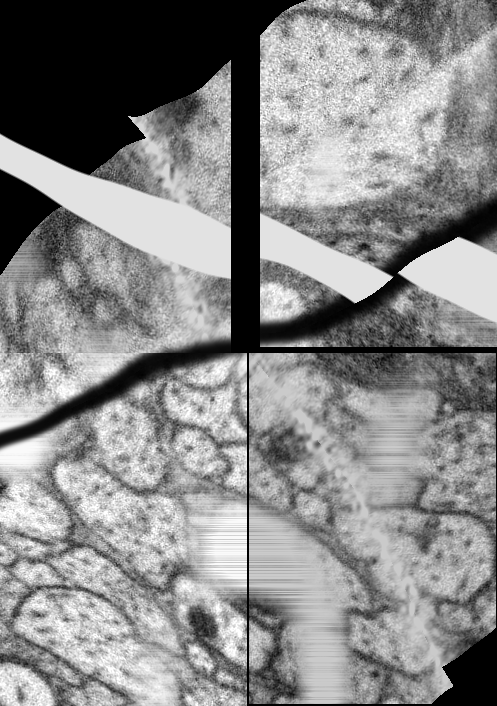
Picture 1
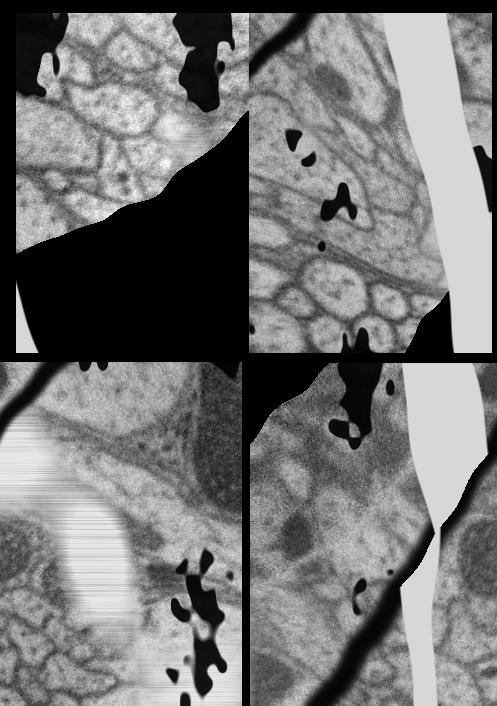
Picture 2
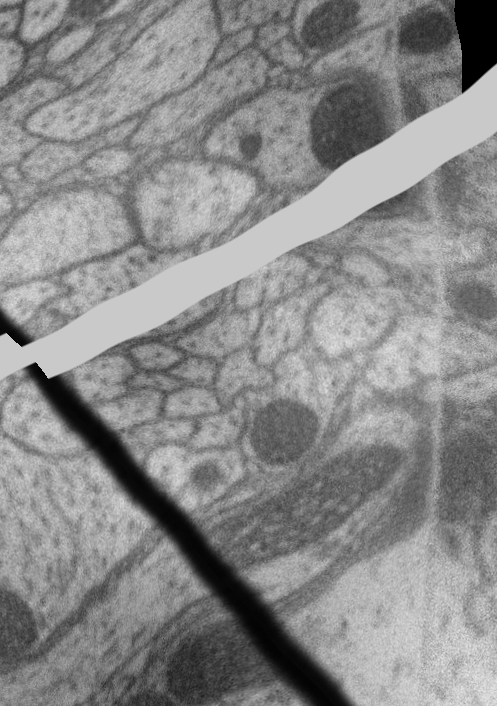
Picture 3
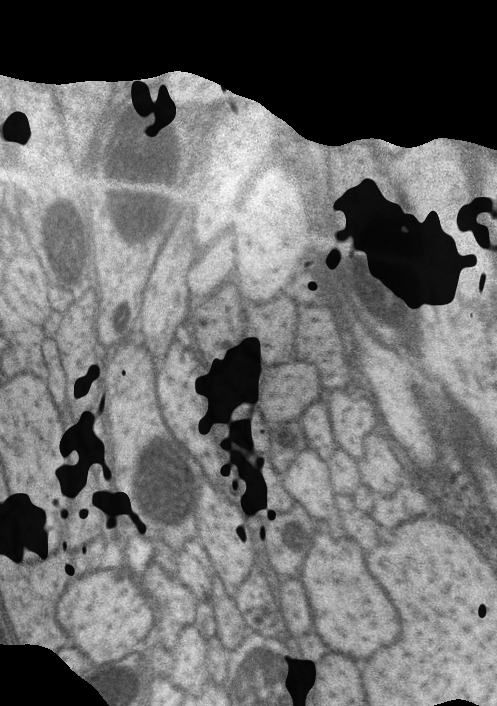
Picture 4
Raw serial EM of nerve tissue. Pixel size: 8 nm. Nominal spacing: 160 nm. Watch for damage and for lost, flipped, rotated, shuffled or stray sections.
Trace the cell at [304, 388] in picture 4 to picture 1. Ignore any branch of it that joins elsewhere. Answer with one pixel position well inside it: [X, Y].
[264, 408]

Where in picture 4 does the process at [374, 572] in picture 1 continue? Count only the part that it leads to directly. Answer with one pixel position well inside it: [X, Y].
[287, 537]

